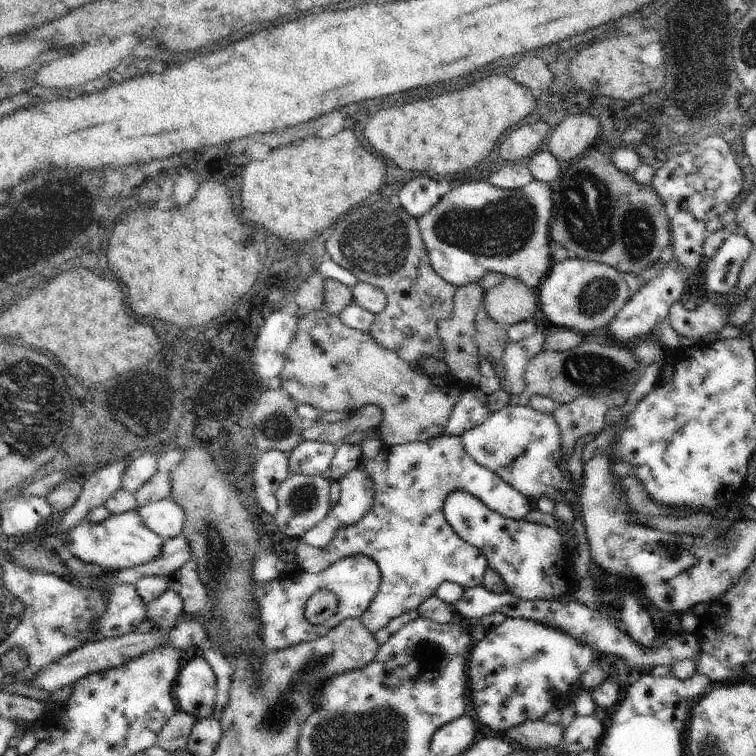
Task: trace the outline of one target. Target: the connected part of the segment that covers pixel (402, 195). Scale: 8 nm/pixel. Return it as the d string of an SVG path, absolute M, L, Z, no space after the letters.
M417 176L409 180L397 196L399 196L401 208L405 208L405 212L415 220L427 214L441 200L437 192L437 182L433 182L427 176Z

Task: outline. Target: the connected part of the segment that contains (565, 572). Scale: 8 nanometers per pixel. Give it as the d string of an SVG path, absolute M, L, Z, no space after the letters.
M467 492L449 494L443 504L443 516L459 534L459 538L485 554L489 568L493 568L503 578L509 594L529 602L555 602L575 584L565 540L555 528L539 526L527 520L517 522L505 518L489 510L481 500L473 498Z

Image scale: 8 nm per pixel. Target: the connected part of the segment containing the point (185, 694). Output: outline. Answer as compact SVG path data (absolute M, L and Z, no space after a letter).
M201 658L189 660L175 680L173 698L179 710L191 714L199 720L213 718L215 696L217 696L217 678L209 666L209 662Z

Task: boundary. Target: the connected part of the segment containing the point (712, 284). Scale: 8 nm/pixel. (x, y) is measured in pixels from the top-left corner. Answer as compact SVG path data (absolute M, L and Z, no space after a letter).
M731 232L731 236L717 248L711 260L705 260L705 286L709 296L725 296L735 288L739 272L753 250L747 236Z

